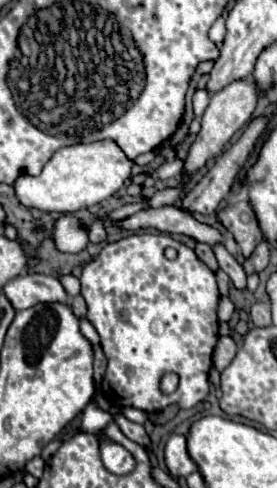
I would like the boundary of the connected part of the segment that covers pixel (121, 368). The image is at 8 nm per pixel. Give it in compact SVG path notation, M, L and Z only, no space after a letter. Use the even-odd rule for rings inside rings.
M150 233L130 235L130 237L124 237L124 239L116 241L116 243L108 243L100 251L100 255L84 267L80 281L82 281L82 297L86 299L86 305L88 305L86 319L98 331L98 335L102 339L102 351L104 351L106 359L108 359L108 369L106 369L106 375L102 379L102 393L110 401L110 405L116 405L120 409L124 409L124 407L136 407L136 409L152 413L152 411L162 411L164 407L168 407L172 403L178 403L182 409L190 409L190 407L194 407L196 403L200 403L208 395L208 387L210 387L208 385L208 371L212 367L212 351L214 351L216 341L218 341L218 301L220 301L220 291L218 291L216 275L204 263L200 263L200 259L196 259L194 249L186 247L184 243L180 243L180 241L176 241L176 239L168 237L168 235L150 235ZM166 247L174 247L178 251L178 257L174 261L170 261L170 259L164 257L164 249ZM170 371L178 373L180 385L178 385L178 389L174 393L164 395L160 391L160 377L164 373L170 373Z

